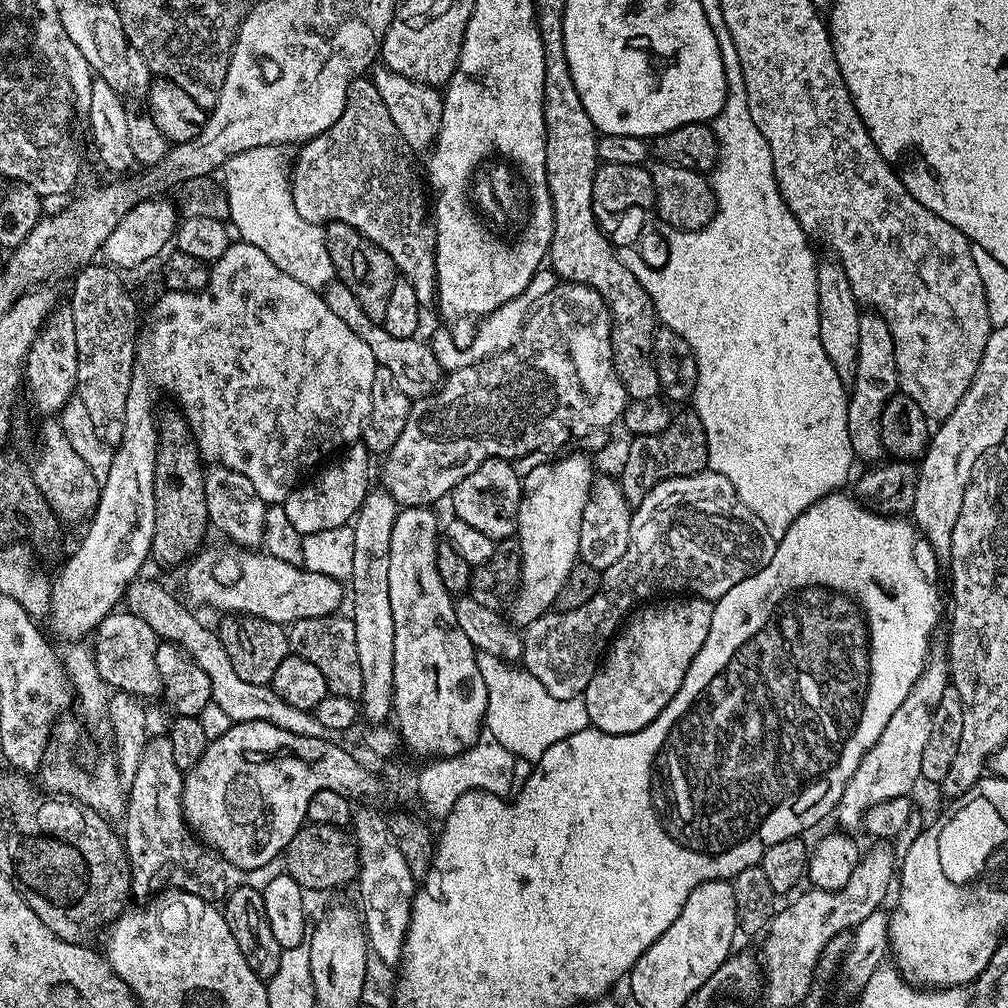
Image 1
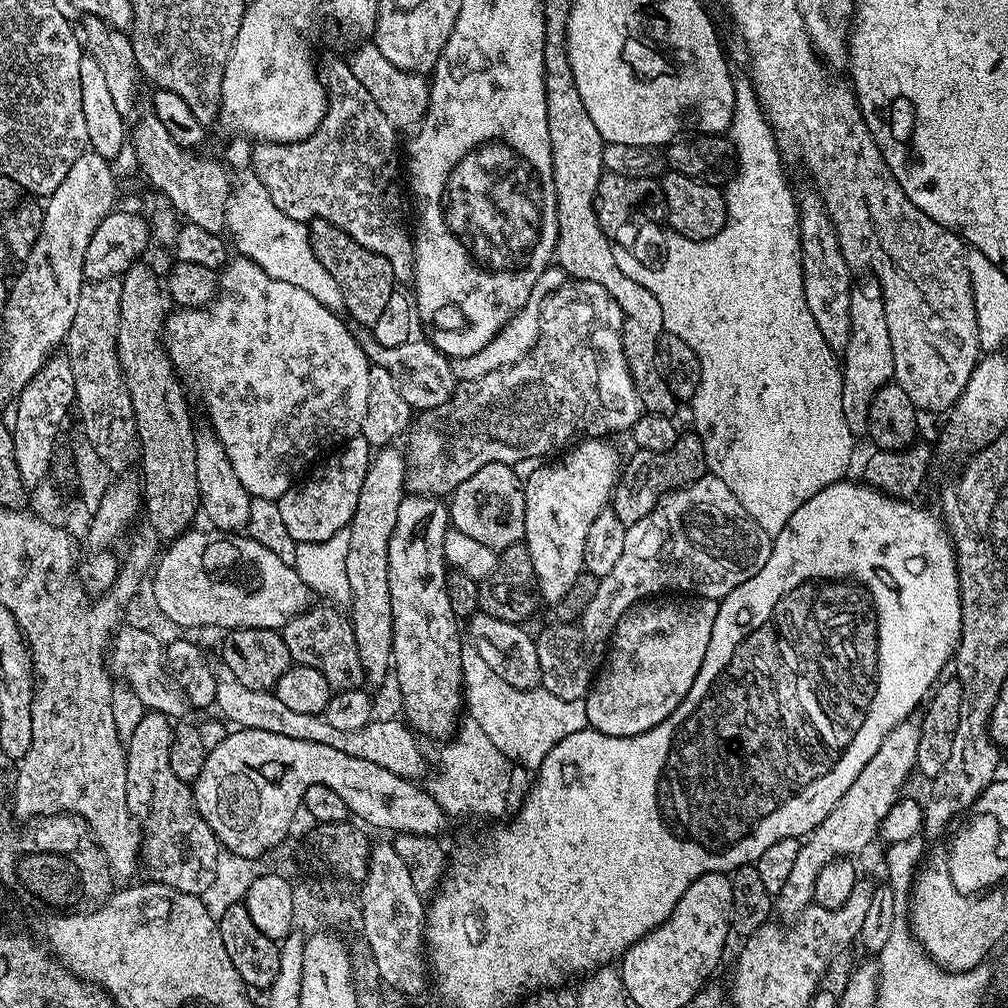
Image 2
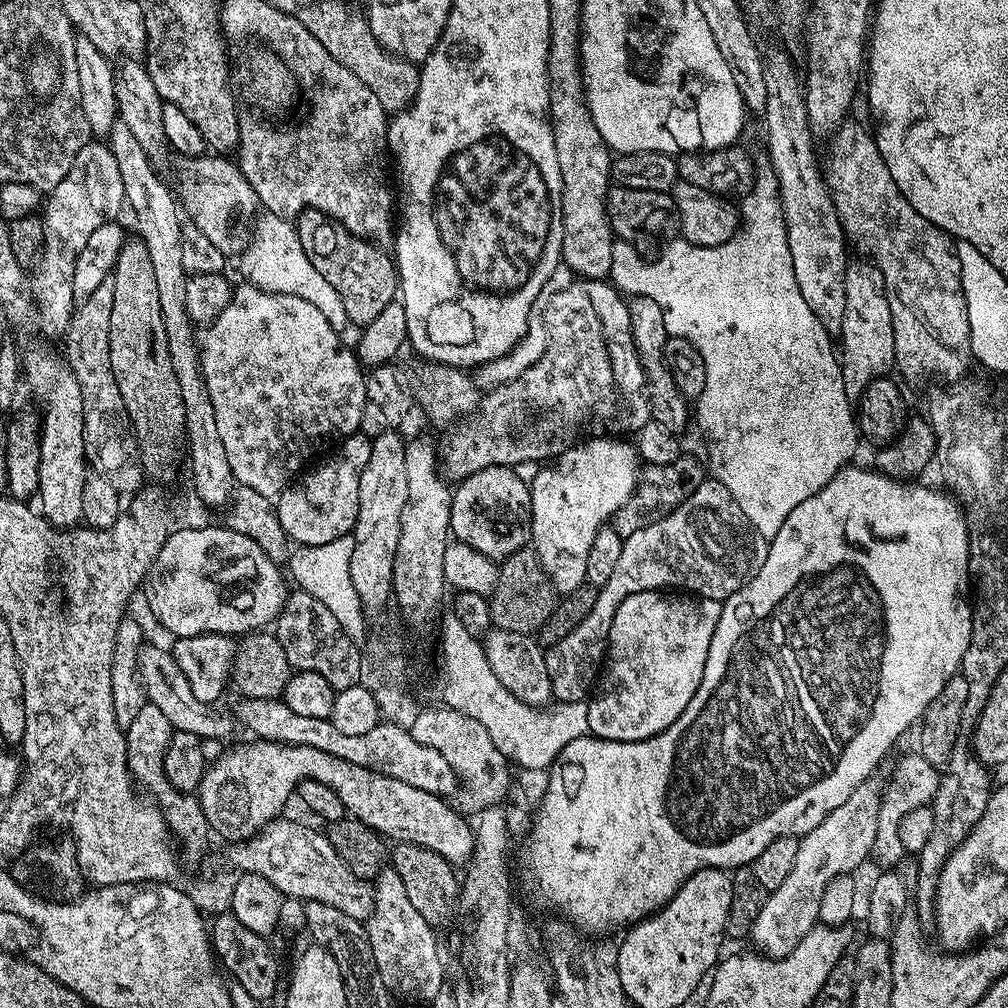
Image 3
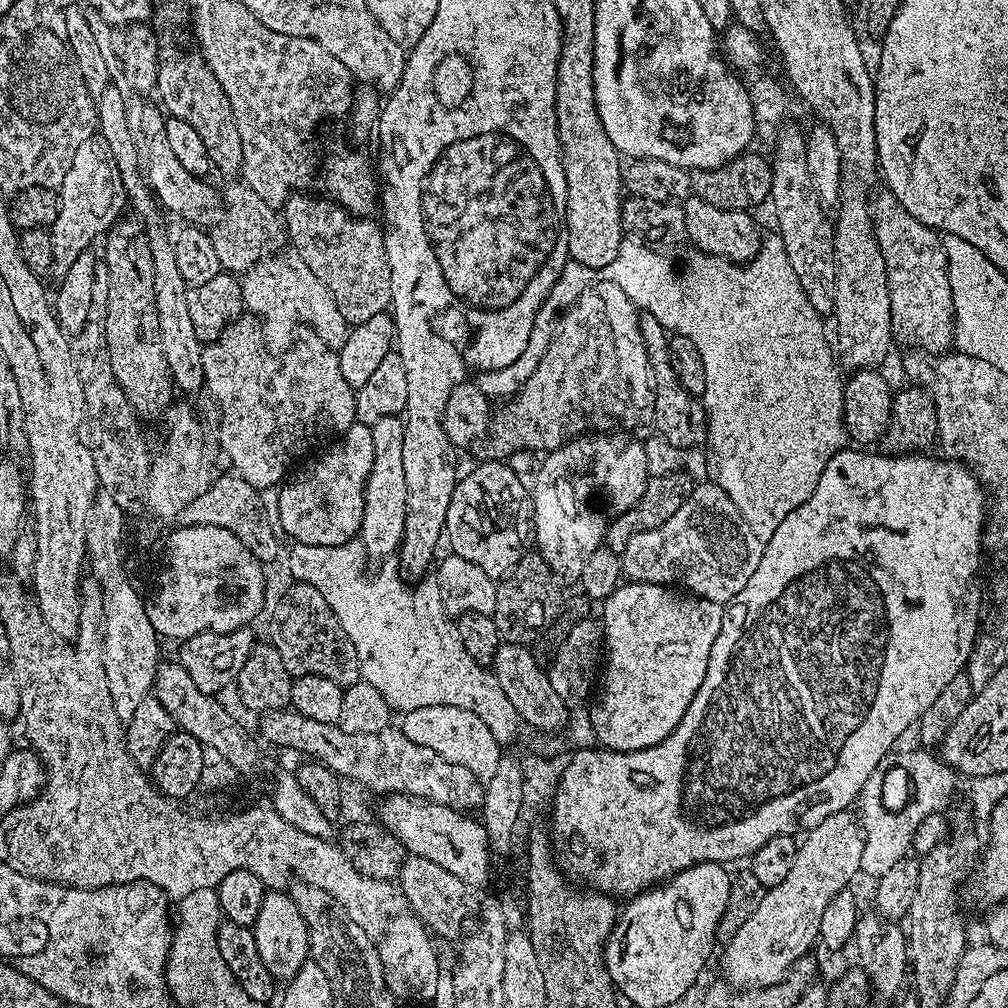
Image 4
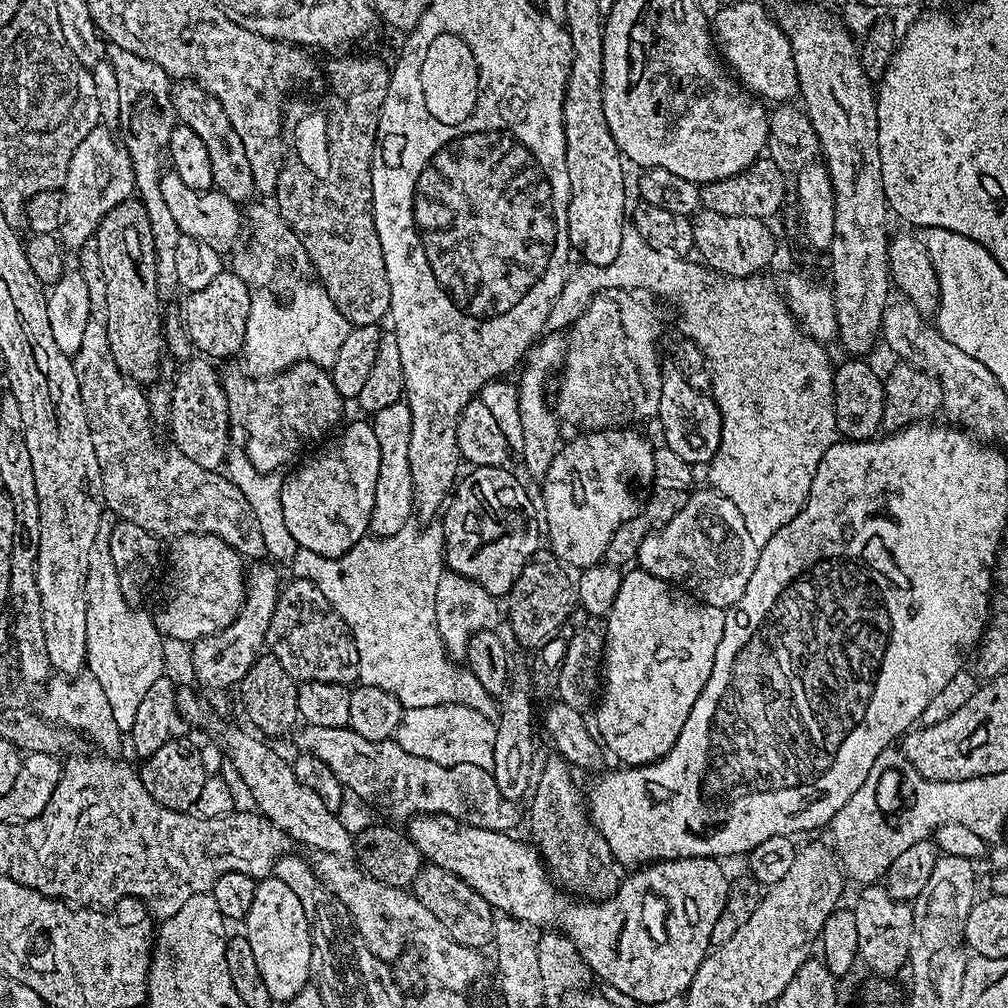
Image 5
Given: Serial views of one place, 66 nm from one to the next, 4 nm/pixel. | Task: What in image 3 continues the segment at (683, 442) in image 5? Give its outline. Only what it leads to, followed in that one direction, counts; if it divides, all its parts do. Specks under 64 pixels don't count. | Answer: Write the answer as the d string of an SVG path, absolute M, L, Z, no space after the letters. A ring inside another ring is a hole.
M649 296L631 297L627 305L632 323L632 341L644 371L651 419L667 428L681 430L680 428L687 426L688 420L690 424L690 400L680 393L678 386L674 386L674 378L670 378L670 370L666 370L664 347L669 335L666 322L662 322L662 310L658 302L654 302Z

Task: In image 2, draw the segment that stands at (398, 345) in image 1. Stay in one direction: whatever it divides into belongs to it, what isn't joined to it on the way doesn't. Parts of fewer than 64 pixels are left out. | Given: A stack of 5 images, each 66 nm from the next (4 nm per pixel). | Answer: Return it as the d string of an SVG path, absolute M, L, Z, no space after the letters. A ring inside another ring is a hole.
M368 326L357 327L354 335L375 367L390 370L396 389L400 391L402 398L406 398L413 410L442 406L455 392L458 377L453 361L442 355L427 339L413 338L402 346L382 346L373 338L372 329Z

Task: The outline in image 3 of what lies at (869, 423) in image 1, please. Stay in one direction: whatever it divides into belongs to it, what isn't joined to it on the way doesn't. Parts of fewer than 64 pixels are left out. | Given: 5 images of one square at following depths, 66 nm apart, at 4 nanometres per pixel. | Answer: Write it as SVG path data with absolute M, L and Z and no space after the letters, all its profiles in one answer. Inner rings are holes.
M860 258L864 260L853 259L849 263L848 269L846 270L846 312L842 314L842 330L838 333L838 359L840 361L840 369L842 370L842 382L844 383L844 389L848 395L848 399L856 402L859 401L860 396L866 390L866 386L870 386L870 382L877 378L884 378L889 375L888 371L893 371L896 362L896 351L894 350L894 322L890 318L890 302L888 301L888 295L884 289L884 279L882 278L882 270L879 264L873 262L868 258Z

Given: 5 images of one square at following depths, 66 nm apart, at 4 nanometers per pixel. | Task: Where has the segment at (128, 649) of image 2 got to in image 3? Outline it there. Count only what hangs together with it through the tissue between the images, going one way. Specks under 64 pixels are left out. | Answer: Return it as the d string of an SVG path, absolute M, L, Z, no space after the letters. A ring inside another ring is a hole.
M141 647L138 663L140 666L140 680L144 683L144 695L147 703L158 706L166 718L170 718L173 729L177 732L194 734L204 739L218 739L227 741L227 736L232 732L234 720L231 715L219 712L216 704L207 704L202 702L190 690L190 682L186 682L186 674L178 670L178 662L172 657L171 651L165 648Z

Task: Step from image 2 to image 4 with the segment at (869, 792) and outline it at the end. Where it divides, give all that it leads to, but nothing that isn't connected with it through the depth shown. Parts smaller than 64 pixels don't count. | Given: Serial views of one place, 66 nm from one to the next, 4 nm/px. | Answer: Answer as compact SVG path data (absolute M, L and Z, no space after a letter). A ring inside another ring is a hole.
M851 811L828 816L818 826L807 829L803 839L799 841L790 874L786 874L778 886L765 891L758 910L747 918L723 949L725 981L736 986L762 988L779 984L797 962L811 953L808 951L812 943L819 941L822 914L826 906L830 906L830 898L845 891L851 885L848 883L858 876L864 830Z

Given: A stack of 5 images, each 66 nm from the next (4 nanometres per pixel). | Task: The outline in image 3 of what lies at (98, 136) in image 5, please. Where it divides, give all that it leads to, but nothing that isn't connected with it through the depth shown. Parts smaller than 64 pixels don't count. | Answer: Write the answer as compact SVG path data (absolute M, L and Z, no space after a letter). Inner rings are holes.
M89 140L78 150L62 182L49 191L42 212L43 248L30 272L29 291L37 311L40 310L40 328L46 335L56 338L67 333L76 309L73 294L78 254L107 218L114 218L121 208L123 210L125 202L120 171L109 145L100 140Z

